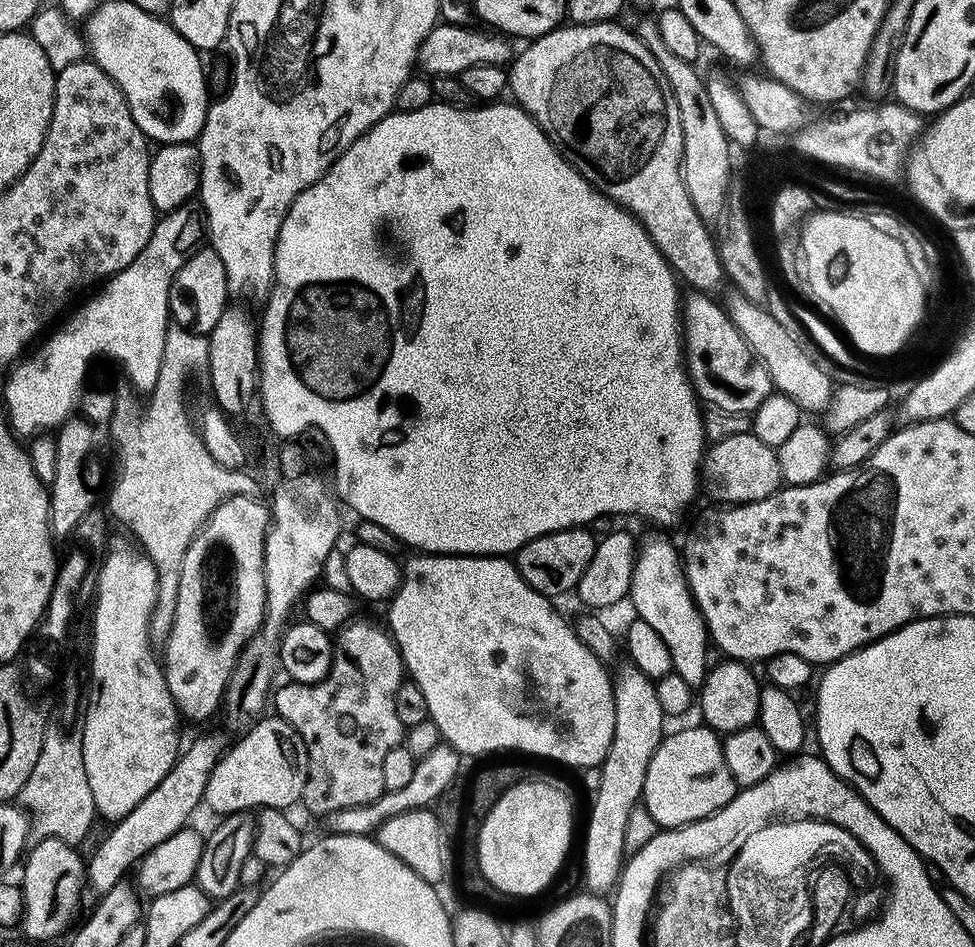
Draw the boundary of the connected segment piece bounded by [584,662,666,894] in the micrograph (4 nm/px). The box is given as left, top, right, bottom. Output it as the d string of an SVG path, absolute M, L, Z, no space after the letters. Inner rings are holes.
M631 662L625 663L613 679L615 728L610 750L601 767L601 782L592 804L584 842L585 884L597 894L611 891L619 881L626 858L625 834L629 816L639 803L650 758L665 735L666 717L659 705L655 683Z

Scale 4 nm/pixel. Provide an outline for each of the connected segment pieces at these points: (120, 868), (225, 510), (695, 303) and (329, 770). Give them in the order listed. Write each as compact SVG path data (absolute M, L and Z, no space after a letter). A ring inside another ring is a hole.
M212 732L209 736L198 737L187 748L188 745L177 755L166 778L162 778L162 782L158 782L158 786L154 786L154 790L150 790L150 794L146 794L146 798L142 798L142 802L138 802L134 810L130 810L130 814L109 827L112 829L109 830L108 837L97 846L92 860L90 856L86 864L86 884L91 891L93 888L96 894L103 894L121 883L127 877L124 875L127 872L129 875L146 853L154 850L158 842L166 842L166 838L178 834L178 830L182 830L191 821L188 819L195 814L196 807L201 807L206 782L210 782L210 774L220 761L226 743L224 744L222 733Z
M245 496L223 500L186 550L178 610L162 649L166 686L185 721L208 720L221 707L236 660L264 620L264 539L270 508L262 501Z
M689 291L683 297L680 305L680 322L684 333L684 358L688 369L688 379L692 382L692 389L705 405L713 404L716 410L724 414L751 414L756 411L766 398L773 395L774 385L768 368L756 356L754 350L746 342L746 338L739 332L738 327L725 312L725 309L715 304L711 295L703 292Z
M359 618L353 619L335 633L332 665L323 680L316 684L284 682L280 689L275 689L275 715L290 722L306 746L308 777L302 797L303 807L308 807L321 818L348 807L374 803L386 791L382 762L386 762L386 754L401 747L405 739L406 729L398 722L398 714L394 714L394 694L398 694L398 686L405 683L406 669L400 659L400 651L396 648L396 641L381 625L380 628Z

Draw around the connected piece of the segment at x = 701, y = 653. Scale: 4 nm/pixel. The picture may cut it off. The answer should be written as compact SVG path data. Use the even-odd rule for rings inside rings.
M650 536L639 543L628 597L634 604L639 619L653 626L666 643L673 671L694 688L701 686L710 666L708 660L710 637L701 612L685 582L679 549L677 547L675 549L668 539Z

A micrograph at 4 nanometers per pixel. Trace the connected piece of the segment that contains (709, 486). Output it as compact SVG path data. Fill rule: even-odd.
M739 430L721 437L705 451L700 462L699 487L720 506L749 504L772 496L782 484L776 449L766 446L751 431Z

